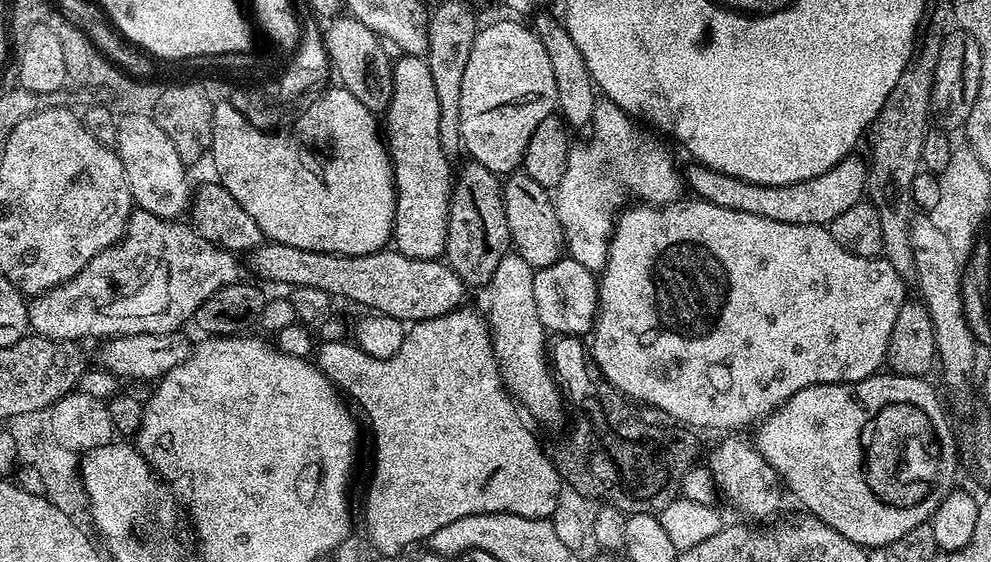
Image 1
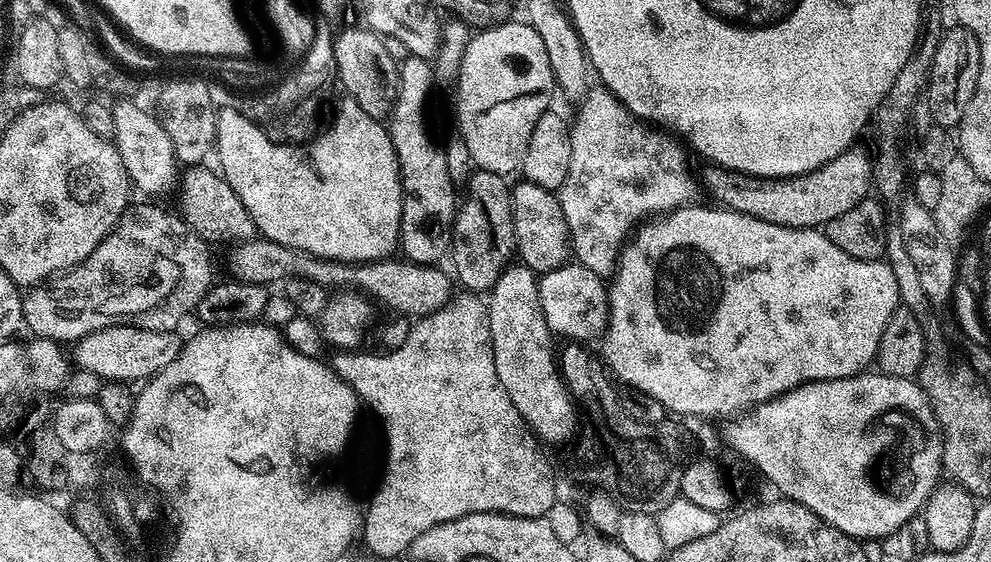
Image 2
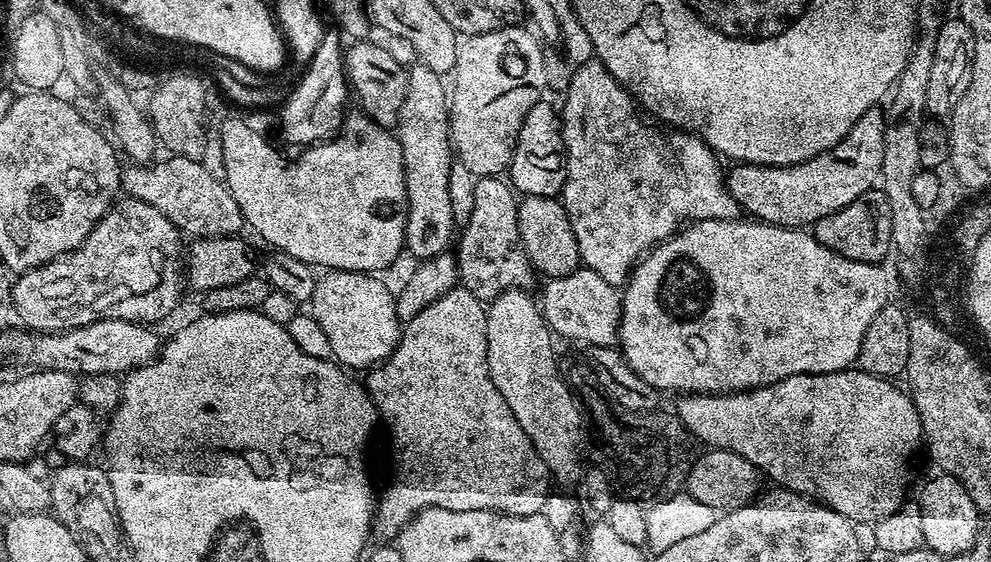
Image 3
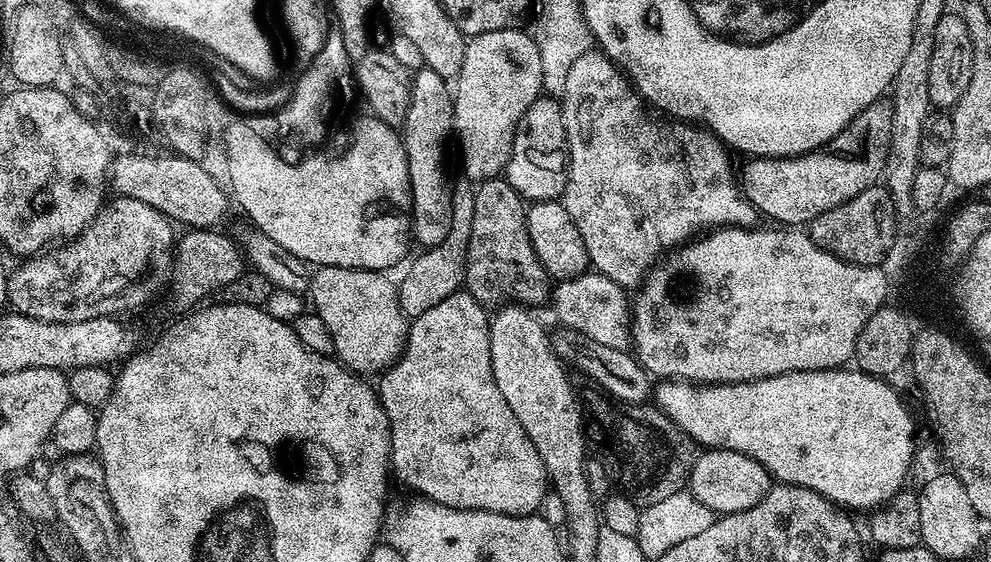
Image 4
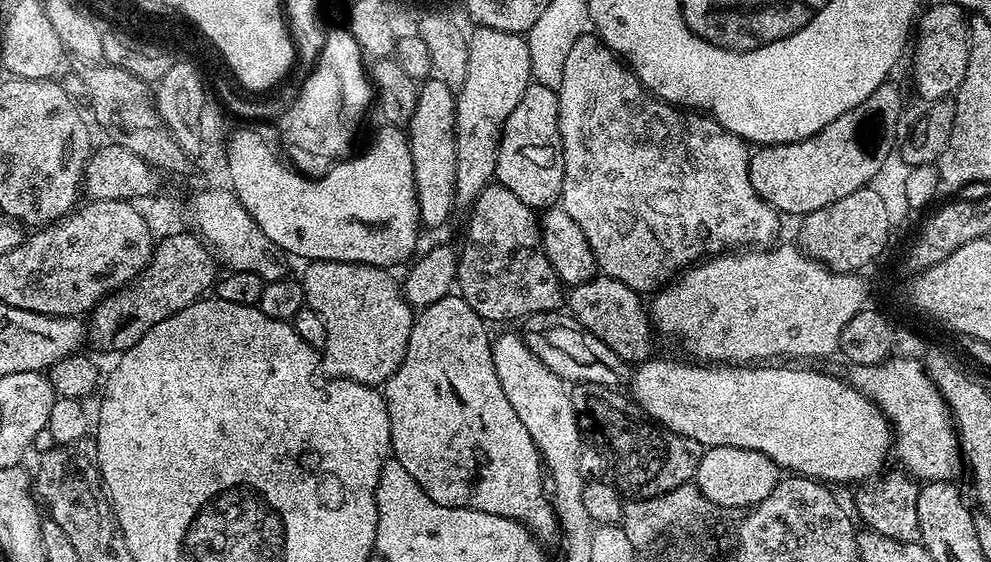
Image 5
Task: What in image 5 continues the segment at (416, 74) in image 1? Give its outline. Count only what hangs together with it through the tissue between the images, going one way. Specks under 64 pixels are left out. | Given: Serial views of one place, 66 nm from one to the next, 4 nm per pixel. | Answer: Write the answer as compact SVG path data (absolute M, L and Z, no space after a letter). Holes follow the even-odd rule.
M428 78L419 85L416 94L416 105L410 113L409 124L406 124L408 145L414 162L414 186L418 198L418 214L425 229L440 228L456 208L456 97L457 93L446 82Z

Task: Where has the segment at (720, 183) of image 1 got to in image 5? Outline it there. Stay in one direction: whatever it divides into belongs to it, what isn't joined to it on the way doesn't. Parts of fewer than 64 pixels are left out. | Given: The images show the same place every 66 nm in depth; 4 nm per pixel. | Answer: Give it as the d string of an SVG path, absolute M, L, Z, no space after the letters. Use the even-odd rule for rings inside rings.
M886 82L866 102L858 102L854 110L846 110L818 134L789 144L757 147L748 158L750 186L785 217L803 218L814 210L822 210L822 206L830 206L830 202L838 202L838 198L846 198L854 190L869 187L882 162L893 155L903 112L904 100L899 90L892 82Z

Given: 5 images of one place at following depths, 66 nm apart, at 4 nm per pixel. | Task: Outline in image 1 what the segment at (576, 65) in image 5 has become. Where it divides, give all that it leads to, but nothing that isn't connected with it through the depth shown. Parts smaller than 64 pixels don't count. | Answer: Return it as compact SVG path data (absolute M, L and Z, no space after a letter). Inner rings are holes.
M601 99L592 114L592 137L588 144L573 143L569 147L566 174L554 189L567 255L595 274L606 266L608 242L622 209L629 203L628 196L637 196L637 201L648 206L659 206L671 204L681 195L682 172L676 169L671 150L655 140L651 131L643 130L648 131L613 100Z

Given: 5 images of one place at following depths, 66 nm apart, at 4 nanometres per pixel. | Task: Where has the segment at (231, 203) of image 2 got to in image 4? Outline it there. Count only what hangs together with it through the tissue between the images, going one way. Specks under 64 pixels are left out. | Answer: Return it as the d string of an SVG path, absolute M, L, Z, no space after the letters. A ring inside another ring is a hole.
M128 150L111 161L110 164L110 188L116 196L125 196L126 198L138 198L138 202L146 202L146 206L154 206L163 216L168 217L169 221L177 225L188 224L189 229L210 228L215 229L216 224L224 216L228 204L230 208L230 196L227 191L207 172L205 165L198 161L188 160L184 156L167 154L168 156L139 156L141 154L136 150Z

